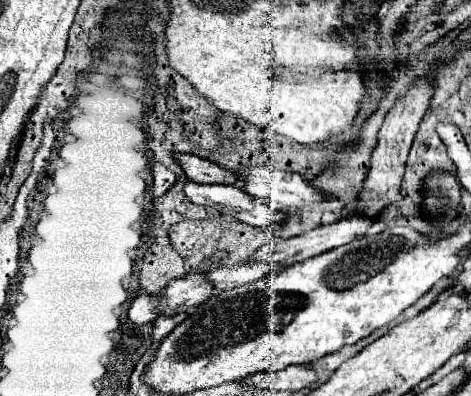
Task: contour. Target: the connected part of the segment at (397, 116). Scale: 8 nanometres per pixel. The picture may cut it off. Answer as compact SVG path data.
M419 79L403 99L397 101L397 105L387 113L385 121L383 121L383 127L379 129L379 143L377 143L377 149L373 151L373 157L371 157L371 171L369 171L369 177L365 181L365 191L361 193L361 201L359 205L347 205L349 211L363 211L365 215L379 215L381 209L391 203L391 201L399 201L401 195L399 195L399 185L401 185L401 177L403 177L403 169L405 169L405 159L407 159L407 153L411 149L411 143L413 143L413 137L415 137L415 131L423 119L423 115L427 113L427 107L429 107L429 97L431 97L433 89L431 89L431 83L429 81L423 81Z

